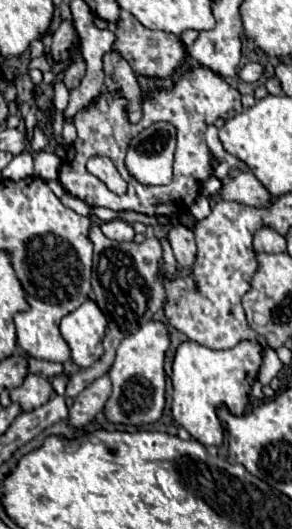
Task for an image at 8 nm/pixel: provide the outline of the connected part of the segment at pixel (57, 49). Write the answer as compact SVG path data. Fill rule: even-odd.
M62 21L60 27L52 33L52 59L58 63L60 59L68 57L70 53L70 47L76 39L76 31L74 31L74 25L68 23L68 21Z

